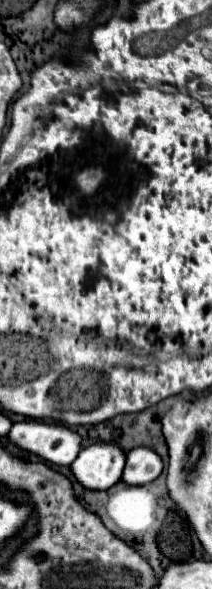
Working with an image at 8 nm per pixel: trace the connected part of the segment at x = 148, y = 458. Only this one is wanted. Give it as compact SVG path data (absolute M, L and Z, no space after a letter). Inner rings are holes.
M132 448L126 454L126 466L122 472L122 482L130 486L142 486L156 480L162 472L164 464L160 456L150 448Z

